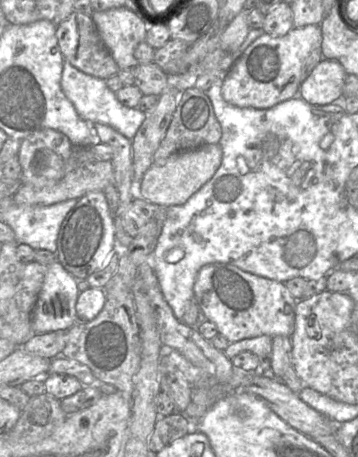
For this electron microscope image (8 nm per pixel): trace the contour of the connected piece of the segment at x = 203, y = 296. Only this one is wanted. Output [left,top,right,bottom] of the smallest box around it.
[194,263,297,343]

